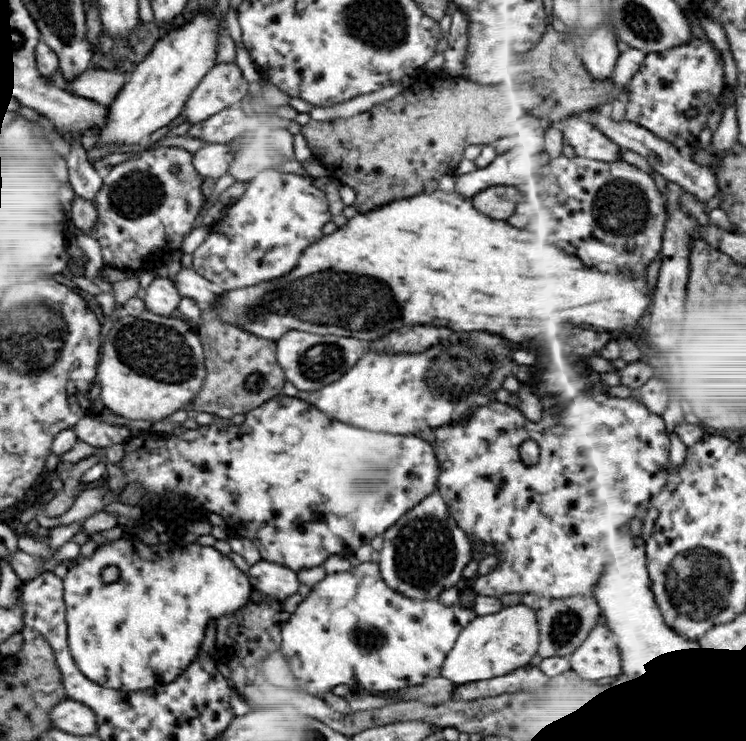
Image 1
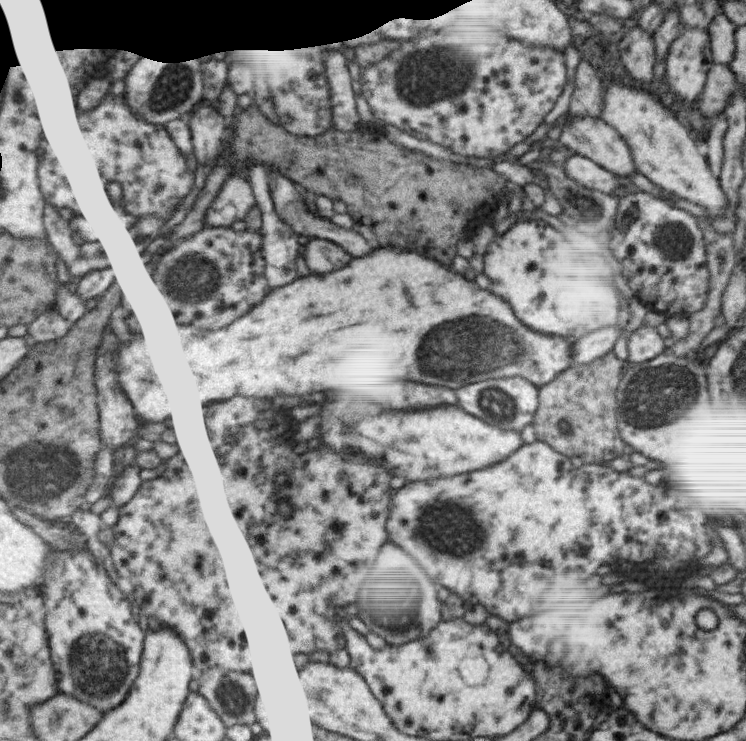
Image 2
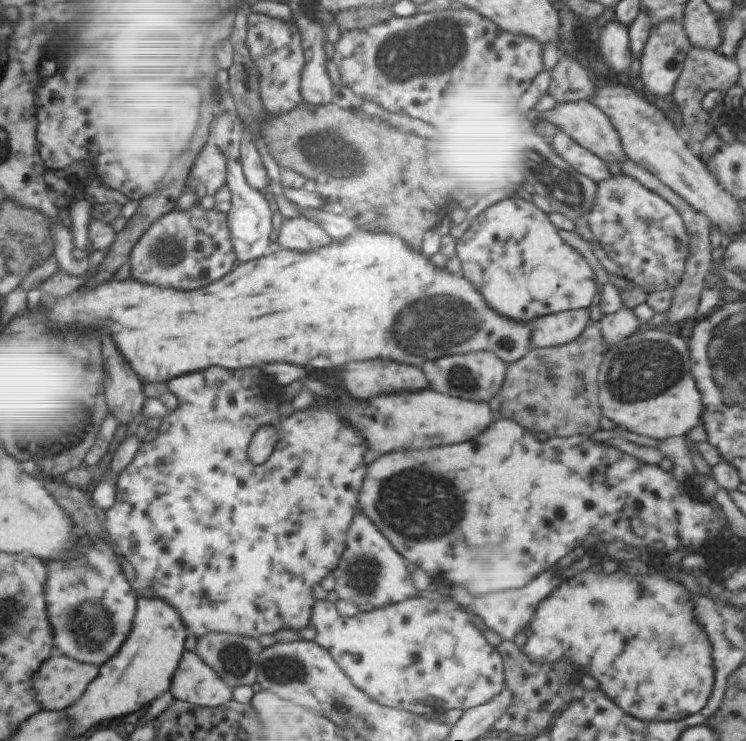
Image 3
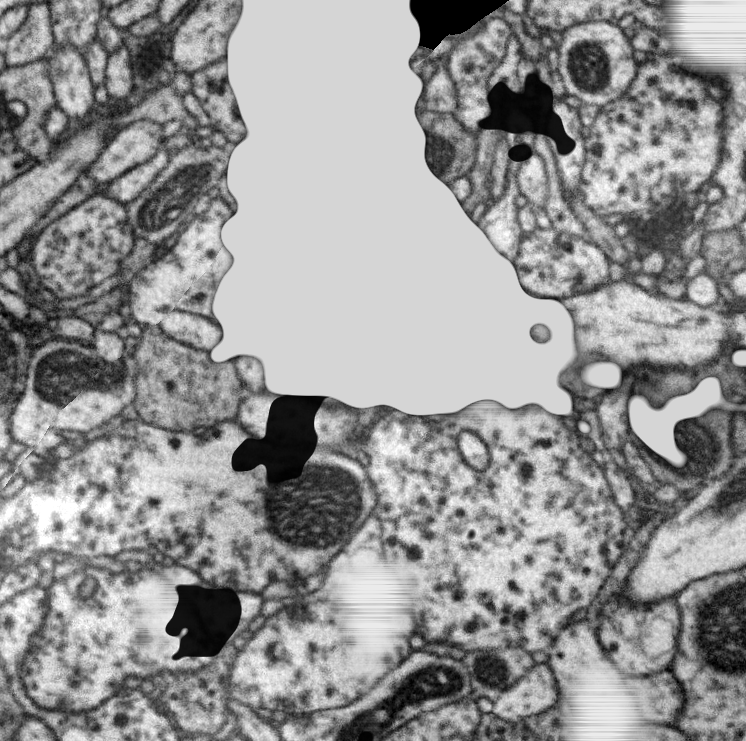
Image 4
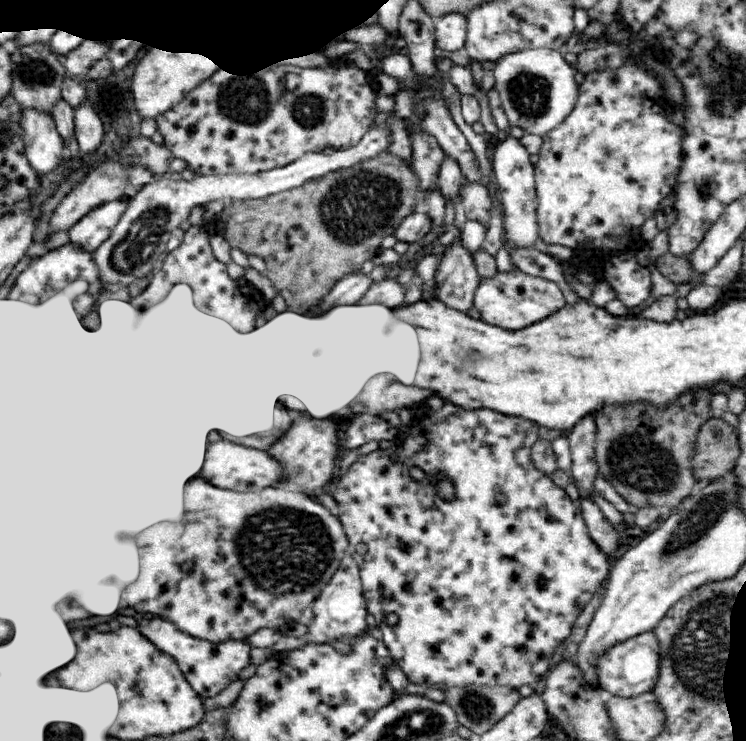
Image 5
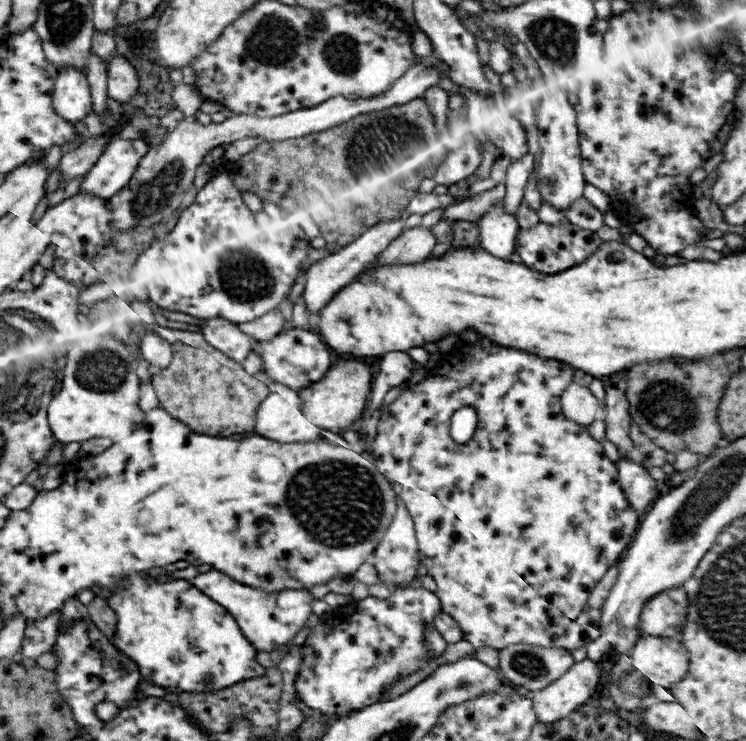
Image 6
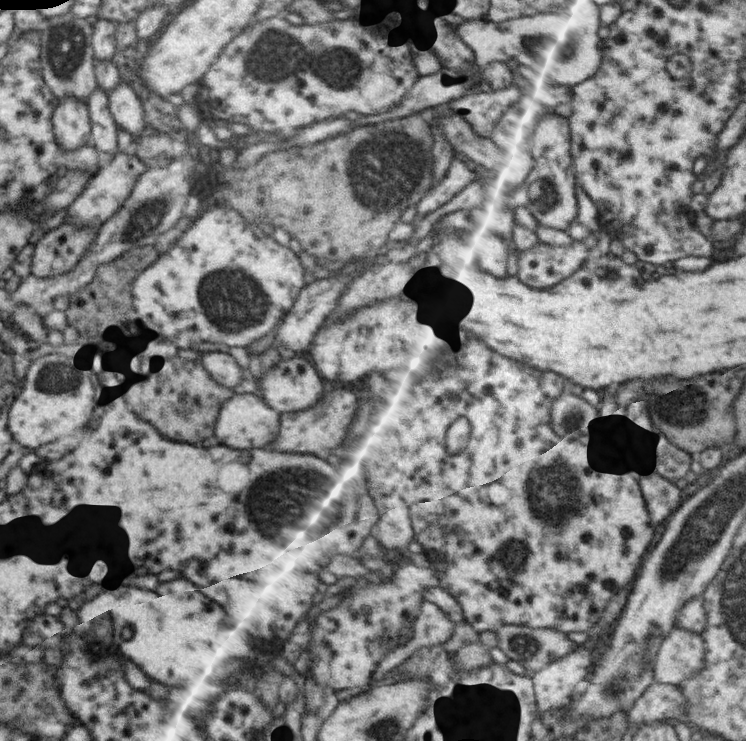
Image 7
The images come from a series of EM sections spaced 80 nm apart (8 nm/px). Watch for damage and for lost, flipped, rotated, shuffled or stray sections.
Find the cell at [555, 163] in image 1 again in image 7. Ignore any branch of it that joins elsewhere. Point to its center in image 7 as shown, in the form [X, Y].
[544, 265]

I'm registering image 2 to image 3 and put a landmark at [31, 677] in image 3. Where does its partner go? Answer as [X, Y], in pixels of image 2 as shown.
[41, 717]

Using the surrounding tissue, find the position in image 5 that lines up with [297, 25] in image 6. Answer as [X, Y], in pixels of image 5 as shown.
[267, 82]

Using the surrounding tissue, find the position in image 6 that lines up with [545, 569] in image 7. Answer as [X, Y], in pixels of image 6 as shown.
[523, 568]

